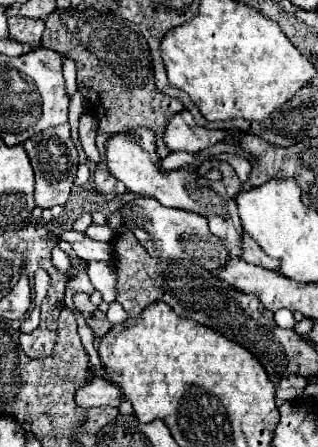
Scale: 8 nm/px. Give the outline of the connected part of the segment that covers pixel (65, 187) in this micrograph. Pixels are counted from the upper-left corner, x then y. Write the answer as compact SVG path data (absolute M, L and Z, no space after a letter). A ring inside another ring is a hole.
M62 124L34 134L30 140L24 142L24 150L28 152L28 158L36 174L36 190L34 190L36 206L52 208L56 204L64 204L72 190L72 182L78 168L78 152L74 148L74 142L70 140L70 126Z

